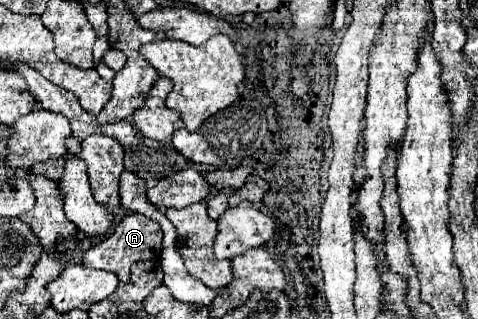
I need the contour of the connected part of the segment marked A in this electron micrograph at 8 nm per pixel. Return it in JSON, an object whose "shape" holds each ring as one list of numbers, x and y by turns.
{"shape":[[130,213,126,215,112,231,112,235,104,237,100,243,96,243,94,247,90,247,84,255,82,255,82,265,84,267,92,267,92,269,104,269,104,271,112,271,120,281,128,281,130,279,130,267,136,261,144,261,144,259,158,259,160,257,160,243,162,243,162,231,160,225,146,219,140,213]]}

